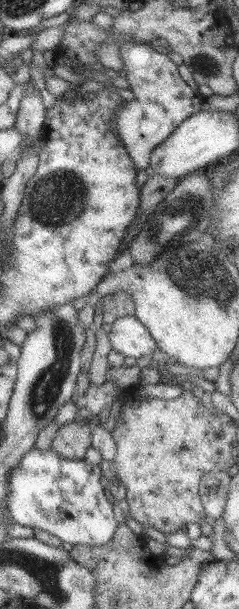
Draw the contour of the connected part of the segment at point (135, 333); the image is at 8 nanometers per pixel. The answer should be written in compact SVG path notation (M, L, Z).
M134 315L114 320L107 338L111 348L118 354L135 359L141 356L150 356L157 347L148 329L138 322Z

